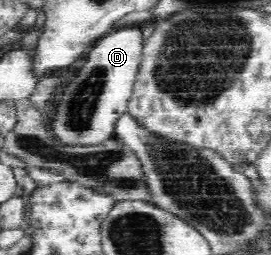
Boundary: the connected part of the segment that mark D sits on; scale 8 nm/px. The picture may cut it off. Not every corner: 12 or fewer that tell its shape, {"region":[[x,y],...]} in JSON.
{"region":[[143,30],[105,33],[55,100],[53,132],[97,144],[125,112]]}

